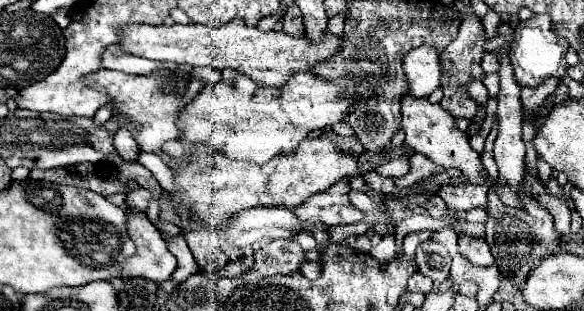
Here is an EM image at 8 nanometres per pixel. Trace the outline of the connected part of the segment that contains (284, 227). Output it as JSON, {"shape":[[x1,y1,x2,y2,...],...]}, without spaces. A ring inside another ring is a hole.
{"shape":[[279,205,279,207,253,207,253,209,247,209,247,211,241,211,233,223,227,227,229,233,233,235,235,239,235,245,237,247,251,247,255,241,259,241,261,237,267,237,267,239,285,239,285,241,297,241,297,237,301,233,307,233,311,235,317,243,323,243,323,239,329,239,329,227,323,225,323,223,313,223,313,221,303,221,295,215,295,209,293,207,285,207,285,205]]}

